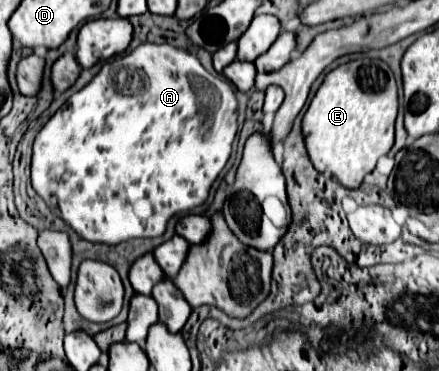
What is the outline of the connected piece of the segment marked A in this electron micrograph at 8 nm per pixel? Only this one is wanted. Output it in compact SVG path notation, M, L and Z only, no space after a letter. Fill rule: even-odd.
M142 43L132 53L112 59L110 63L102 65L98 75L80 91L76 91L68 99L68 109L56 111L50 121L42 127L34 141L34 155L31 158L31 183L34 191L48 203L48 207L68 223L80 239L90 243L106 243L106 245L120 245L128 239L144 239L144 237L162 237L166 233L168 221L178 213L188 213L194 207L206 203L212 183L218 179L222 169L226 167L232 155L232 143L238 135L238 99L232 85L220 77L210 75L202 63L188 51L172 47L172 45L156 45L156 43ZM194 85L200 85L200 99L194 91ZM56 197L56 205L50 201Z

